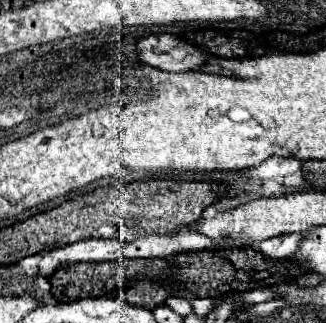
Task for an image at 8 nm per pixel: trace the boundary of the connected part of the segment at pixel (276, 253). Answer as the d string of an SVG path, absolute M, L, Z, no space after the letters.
M282 234L282 236L268 238L260 244L260 252L270 260L286 260L298 248L300 238L302 238L300 234Z

